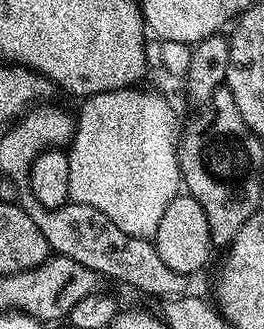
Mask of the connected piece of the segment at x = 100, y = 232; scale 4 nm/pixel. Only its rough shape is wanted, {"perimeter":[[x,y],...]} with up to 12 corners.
{"perimeter":[[18,204],[58,256],[149,296],[186,291],[152,240],[91,206]]}

